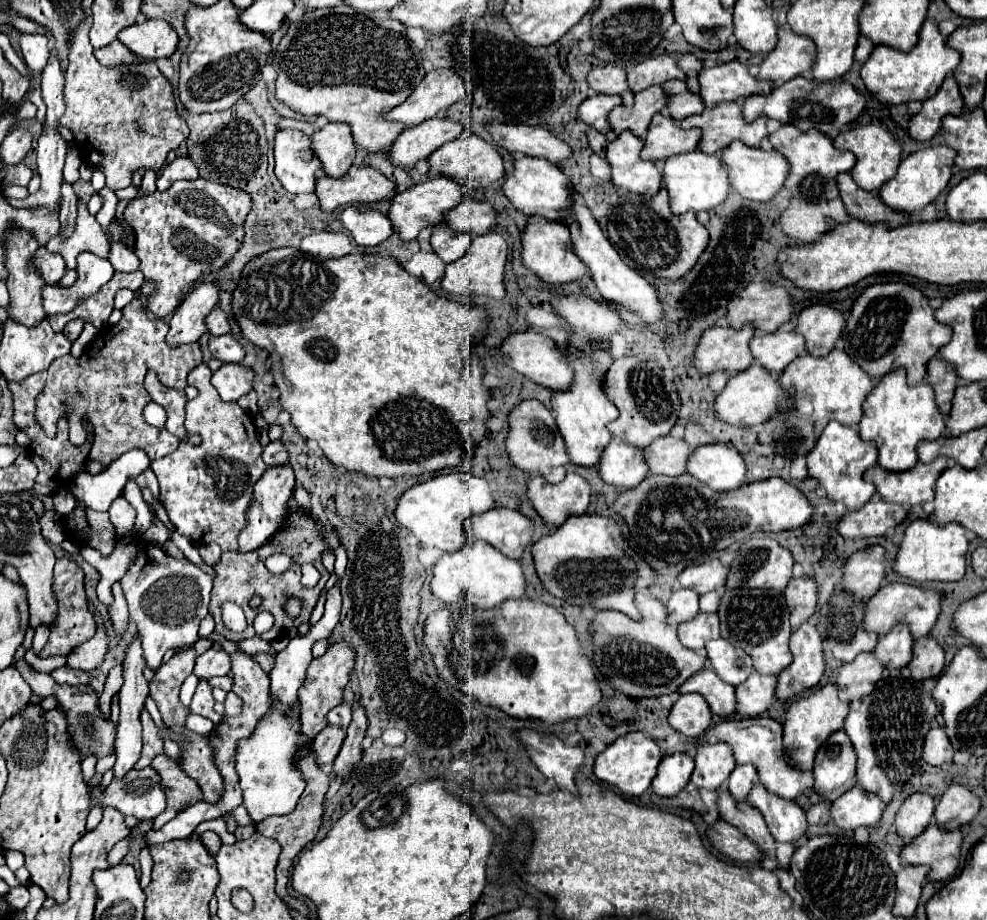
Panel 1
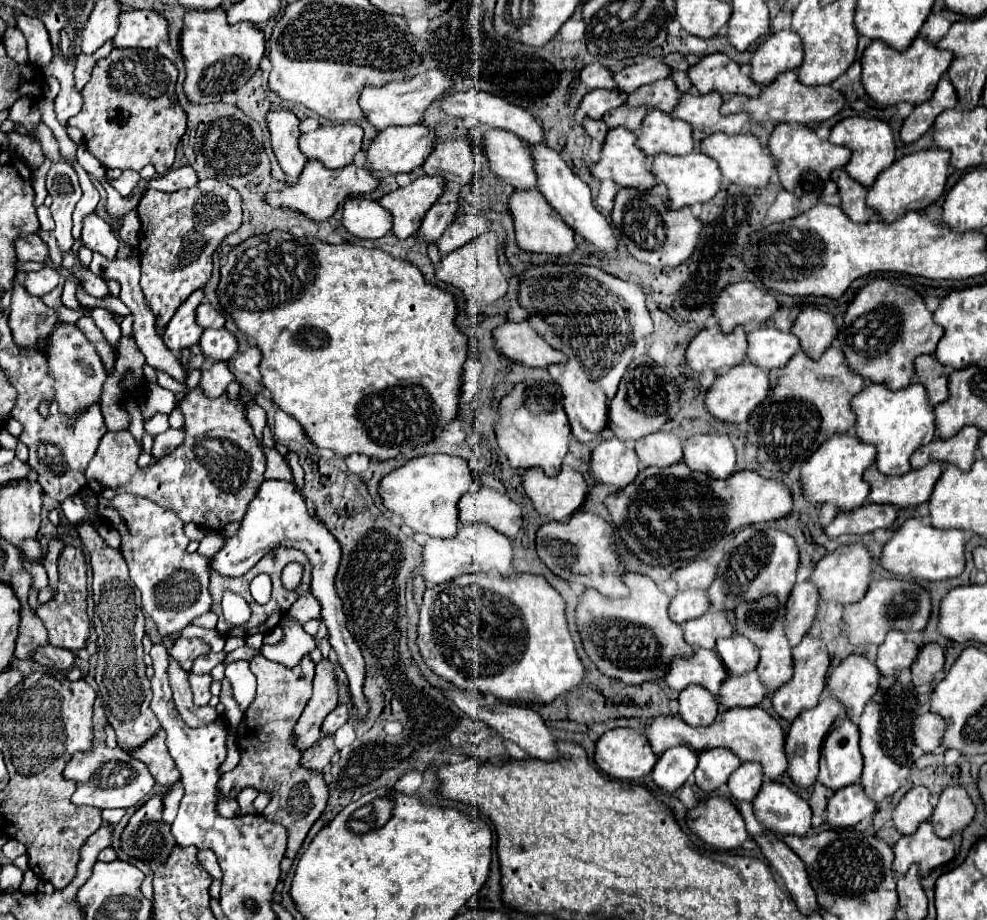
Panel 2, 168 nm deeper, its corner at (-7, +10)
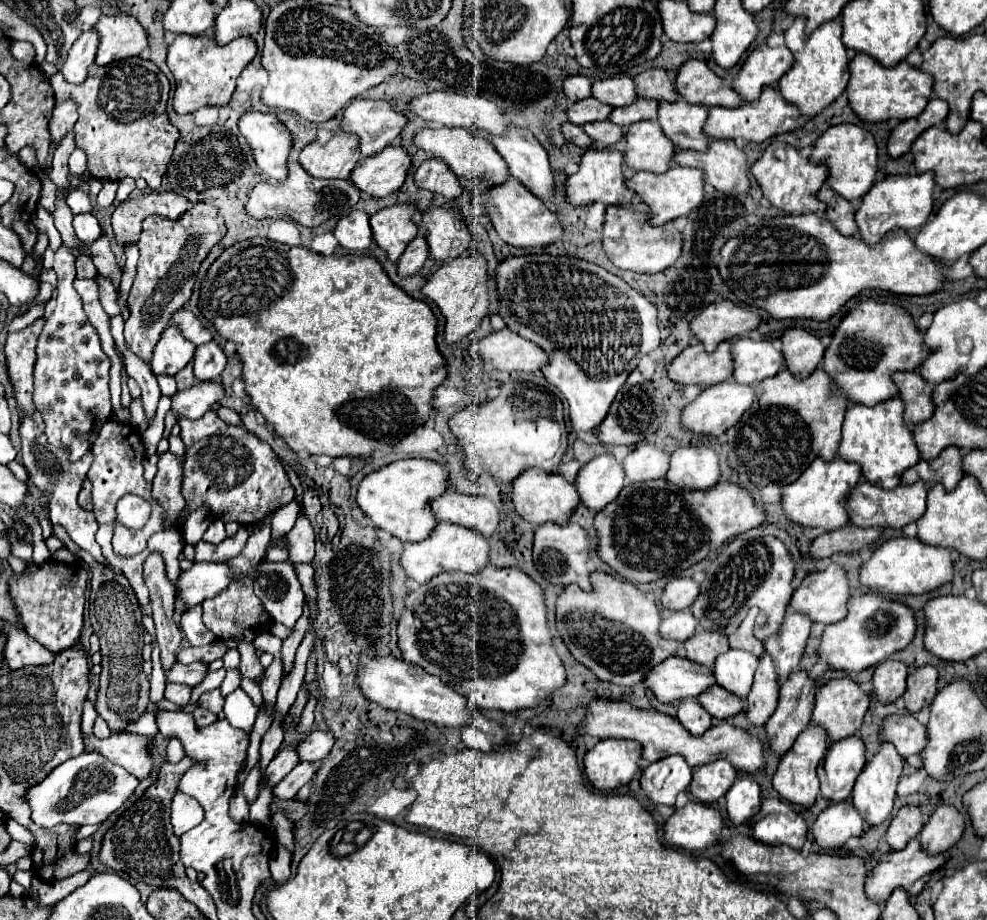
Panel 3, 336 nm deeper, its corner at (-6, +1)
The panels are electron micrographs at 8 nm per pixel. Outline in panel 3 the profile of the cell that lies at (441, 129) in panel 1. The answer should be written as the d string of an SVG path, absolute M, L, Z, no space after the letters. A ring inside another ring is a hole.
M387 146L379 154L361 160L351 174L351 180L369 196L381 198L403 186L411 162L413 156L403 146Z

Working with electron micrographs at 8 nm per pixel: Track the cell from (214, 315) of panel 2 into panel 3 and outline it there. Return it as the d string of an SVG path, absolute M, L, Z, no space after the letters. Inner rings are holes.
M179 310L173 314L173 320L171 320L181 332L183 336L193 342L195 346L199 344L205 344L211 340L211 330L189 310Z

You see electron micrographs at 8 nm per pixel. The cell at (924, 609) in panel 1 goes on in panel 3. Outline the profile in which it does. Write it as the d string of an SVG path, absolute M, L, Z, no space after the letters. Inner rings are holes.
M871 592L851 598L849 614L841 622L829 624L825 628L819 646L819 656L825 658L827 664L835 670L859 672L863 668L885 662L893 652L903 650L907 644L911 644L915 632L917 632L915 612L907 604Z

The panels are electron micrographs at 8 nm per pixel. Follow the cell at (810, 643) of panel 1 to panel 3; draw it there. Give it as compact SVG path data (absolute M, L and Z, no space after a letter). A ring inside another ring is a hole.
M797 670L781 684L777 710L767 720L767 736L777 754L785 754L799 732L811 722L815 706L815 682L807 670Z

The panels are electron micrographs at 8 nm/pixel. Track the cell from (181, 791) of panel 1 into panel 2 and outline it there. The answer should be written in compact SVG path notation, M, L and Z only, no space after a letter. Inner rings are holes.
M160 729L154 737L144 741L140 747L128 749L128 755L142 761L148 767L150 775L156 779L156 783L160 783L164 787L170 787L172 783L176 783L180 779L174 759L170 757L168 747L166 747L164 729Z

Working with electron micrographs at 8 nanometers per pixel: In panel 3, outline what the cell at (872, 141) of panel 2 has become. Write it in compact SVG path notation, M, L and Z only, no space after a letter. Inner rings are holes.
M839 124L823 132L821 138L815 142L811 160L823 162L825 166L829 166L829 178L827 178L829 186L847 200L863 198L875 184L875 176L879 172L877 142L869 130L855 124Z

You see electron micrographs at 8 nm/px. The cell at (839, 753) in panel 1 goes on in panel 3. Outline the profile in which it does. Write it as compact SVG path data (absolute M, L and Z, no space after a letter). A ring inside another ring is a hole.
M859 736L833 742L817 767L823 798L841 802L851 798L853 784L865 766L865 744Z

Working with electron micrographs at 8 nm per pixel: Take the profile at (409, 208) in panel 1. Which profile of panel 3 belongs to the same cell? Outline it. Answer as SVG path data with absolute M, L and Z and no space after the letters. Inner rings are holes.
M397 202L393 206L387 206L383 210L379 210L377 214L371 216L371 228L373 228L373 240L387 252L389 260L397 260L405 246L417 236L417 222L413 222L413 218L417 218L419 208L415 202Z

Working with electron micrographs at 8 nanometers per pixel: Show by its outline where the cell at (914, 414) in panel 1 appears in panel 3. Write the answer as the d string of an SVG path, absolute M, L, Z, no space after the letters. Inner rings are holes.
M889 398L875 406L863 406L853 402L847 408L843 422L843 438L839 444L839 456L849 462L857 462L863 468L865 480L881 486L895 488L901 484L901 474L921 460L921 452L913 440L913 428L905 422L905 404L901 398Z

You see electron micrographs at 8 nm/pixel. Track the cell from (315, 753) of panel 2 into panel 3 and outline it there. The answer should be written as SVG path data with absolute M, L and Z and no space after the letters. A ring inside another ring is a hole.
M299 762L299 766L273 788L273 794L277 798L285 798L285 800L293 798L317 774L317 770L319 768L315 766L315 762Z

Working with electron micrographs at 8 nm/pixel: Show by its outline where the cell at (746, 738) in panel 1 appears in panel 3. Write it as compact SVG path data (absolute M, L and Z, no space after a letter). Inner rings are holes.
M593 700L587 708L587 718L583 722L583 732L595 738L627 738L637 740L643 746L643 758L647 762L657 762L671 754L681 754L691 768L709 764L713 760L727 760L737 770L755 774L765 766L765 750L757 736L749 734L747 730L721 722L717 726L711 726L703 736L689 734L677 718L671 718L661 712L647 712L637 710L629 706L627 702L609 702L609 700Z

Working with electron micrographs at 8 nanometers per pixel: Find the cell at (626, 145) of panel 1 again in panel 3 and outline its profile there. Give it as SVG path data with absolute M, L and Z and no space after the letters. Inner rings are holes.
M587 150L579 172L567 178L567 194L569 194L569 202L575 206L581 204L589 204L589 202L603 202L603 204L615 204L615 206L629 206L635 198L637 192L631 190L629 186L625 186L625 178L623 178L623 164L625 164L625 156L619 150Z

